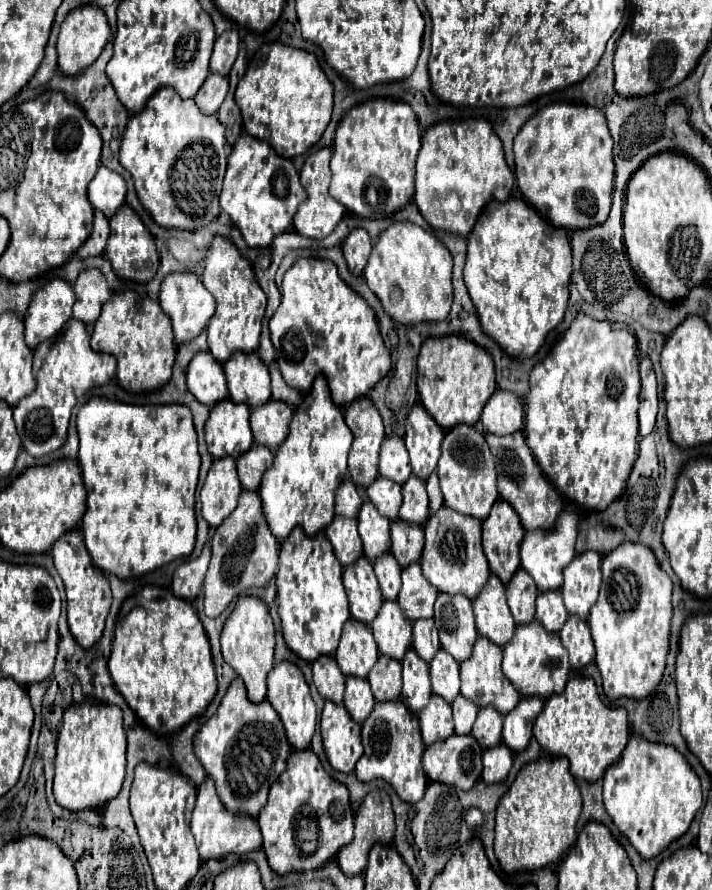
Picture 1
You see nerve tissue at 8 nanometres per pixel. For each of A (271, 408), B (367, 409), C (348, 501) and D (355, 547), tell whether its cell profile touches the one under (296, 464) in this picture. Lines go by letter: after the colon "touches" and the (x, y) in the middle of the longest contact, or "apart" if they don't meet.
A: touches (288, 430)
B: touches (351, 443)
C: touches (335, 495)
D: touches (329, 524)

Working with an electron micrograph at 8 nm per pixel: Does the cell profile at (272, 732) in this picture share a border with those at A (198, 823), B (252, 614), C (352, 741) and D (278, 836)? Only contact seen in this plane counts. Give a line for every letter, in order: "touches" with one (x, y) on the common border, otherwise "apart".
A: touches (223, 803)
B: touches (246, 692)
C: apart
D: touches (273, 783)

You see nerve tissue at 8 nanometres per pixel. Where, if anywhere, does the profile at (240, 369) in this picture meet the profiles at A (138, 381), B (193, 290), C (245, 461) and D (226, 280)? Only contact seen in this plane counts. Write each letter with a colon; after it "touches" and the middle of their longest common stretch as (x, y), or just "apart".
A: apart
B: apart
C: apart
D: touches (241, 352)

